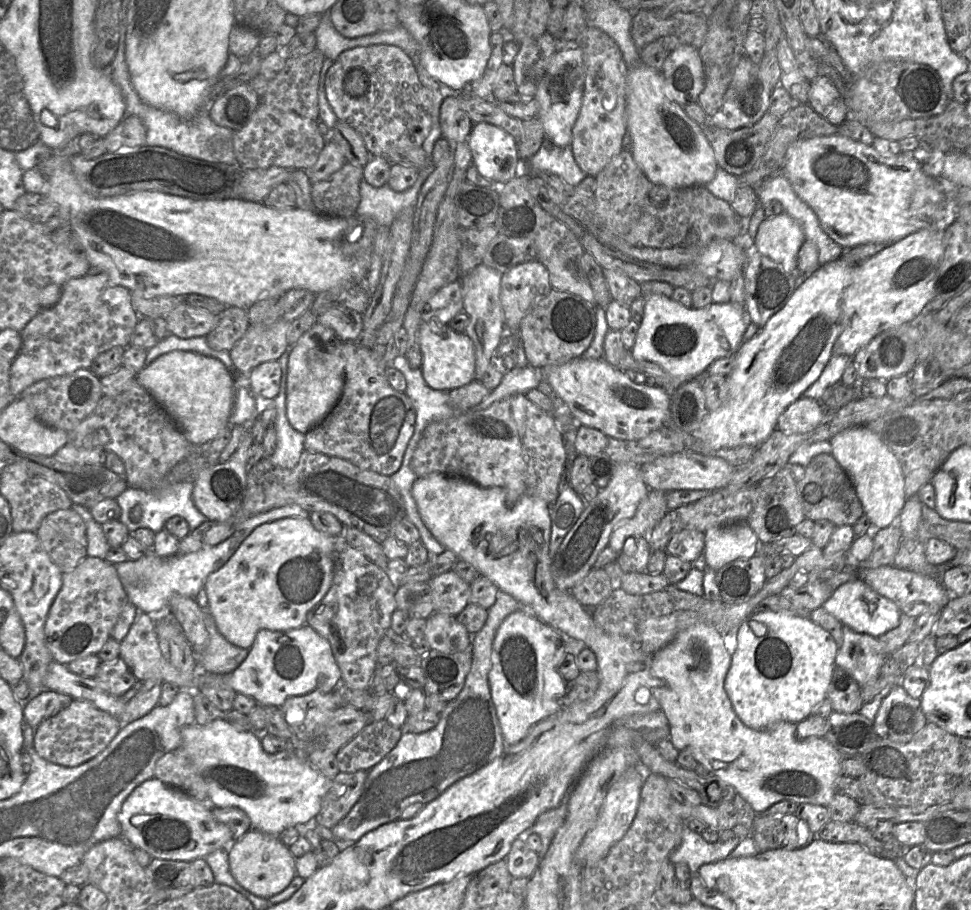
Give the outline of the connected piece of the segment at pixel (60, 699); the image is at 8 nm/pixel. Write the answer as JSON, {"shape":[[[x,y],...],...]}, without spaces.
{"shape":[[[45,691],[23,704],[24,722],[36,728],[46,719],[56,715],[72,702],[72,698],[56,691]]]}

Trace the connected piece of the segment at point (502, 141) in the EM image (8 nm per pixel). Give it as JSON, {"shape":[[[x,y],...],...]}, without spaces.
{"shape":[[[474,123],[467,139],[472,165],[496,185],[502,185],[521,171],[518,142],[501,127]]]}

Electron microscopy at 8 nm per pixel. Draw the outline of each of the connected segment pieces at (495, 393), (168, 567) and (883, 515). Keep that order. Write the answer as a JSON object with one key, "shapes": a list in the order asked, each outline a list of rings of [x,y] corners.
{"shapes":[[[[531,366],[506,370],[500,384],[491,391],[479,404],[474,407],[478,409],[489,408],[493,402],[497,402],[515,394],[526,394],[529,390],[538,387],[543,379],[543,371]]],[[[295,504],[275,508],[245,519],[237,526],[229,538],[218,545],[204,547],[196,552],[172,557],[159,557],[151,553],[135,561],[127,560],[115,564],[115,569],[128,601],[140,612],[160,615],[168,610],[169,599],[173,594],[178,593],[196,599],[200,592],[203,591],[207,577],[224,566],[242,542],[257,527],[283,518],[308,519],[309,512]]],[[[866,425],[844,429],[830,442],[832,455],[850,476],[865,515],[876,525],[875,529],[889,526],[906,502],[905,476],[895,455]]]]}

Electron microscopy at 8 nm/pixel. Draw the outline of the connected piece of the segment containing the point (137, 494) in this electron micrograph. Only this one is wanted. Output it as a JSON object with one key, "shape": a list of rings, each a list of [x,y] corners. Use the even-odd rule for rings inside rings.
{"shape":[[[193,482],[169,483],[159,491],[148,492],[143,489],[129,486],[116,498],[116,502],[121,508],[119,521],[127,527],[130,533],[140,528],[147,528],[156,534],[164,528],[168,519],[179,516],[187,521],[190,530],[193,531],[207,520],[193,503],[193,487]],[[135,506],[141,506],[143,509],[142,518],[138,522],[132,522],[130,519],[130,511]]]}

